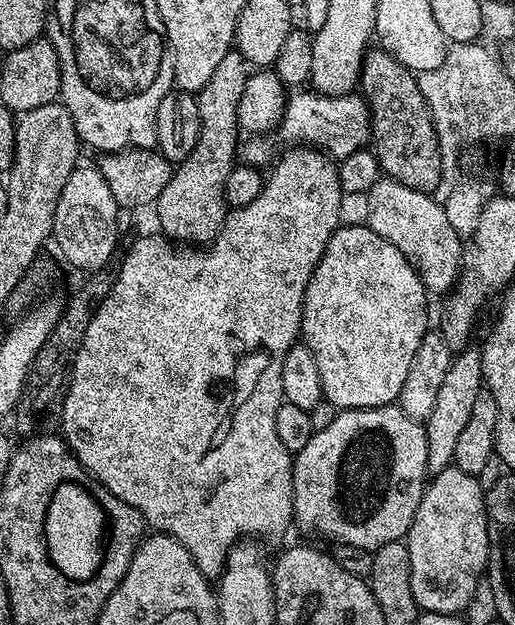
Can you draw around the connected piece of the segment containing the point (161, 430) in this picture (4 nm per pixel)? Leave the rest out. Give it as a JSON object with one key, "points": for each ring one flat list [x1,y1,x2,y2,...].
{"points":[[292,146,287,150,289,152,277,162,276,169,272,172,272,177,269,180,267,177,263,181,258,198,254,198,254,202,250,202,246,206,231,209,225,215,224,224,211,244,207,246,177,246,173,241,160,234,144,236,141,240,133,242,132,249,125,254,124,261,120,264,120,273,118,271,115,273,110,294,106,294,106,298,102,302,102,306,98,306,94,318,90,318,90,326,86,326,86,338,82,338,82,346,78,350,76,360,72,364,72,374,68,382,68,390,64,394,62,436,72,455,75,456,76,461,87,470,89,477,93,481,97,480,97,485,108,488,110,494,114,494,119,500,134,506,134,510,141,512,144,515,144,523,149,529,165,536,172,536,178,542,182,542,182,546,186,546,190,558,194,558,198,570,202,570,202,574,209,578,219,577,220,573,224,571,224,563,228,561,230,550,245,538,280,536,288,527,293,527,294,524,294,513,292,510,292,465,294,463,294,456,293,453,286,450,286,446,282,446,281,440,278,439,278,430,274,430,274,418,278,414,278,406,285,403,284,391,282,390,282,362,286,362,286,354,292,349,292,345,297,343,300,336,300,323,302,322,306,286,310,282,314,270,326,250,330,238,336,233,337,228,341,227,339,207,342,204,344,191,341,190,340,183,338,182,338,167,325,153,311,146]]}

